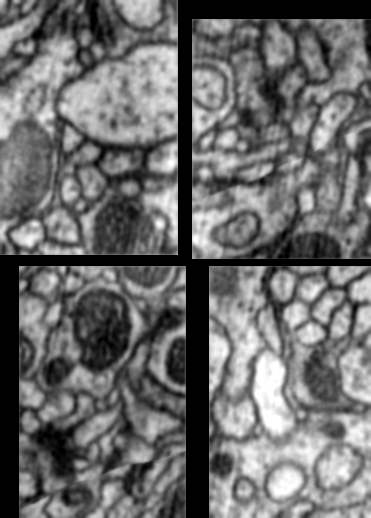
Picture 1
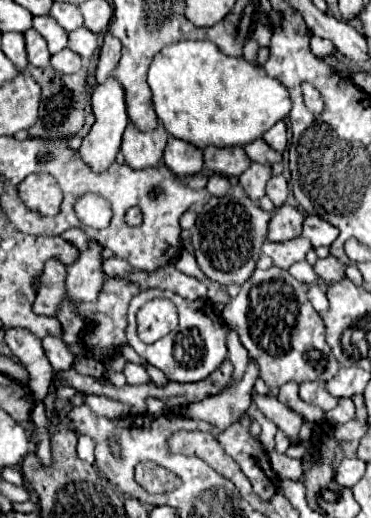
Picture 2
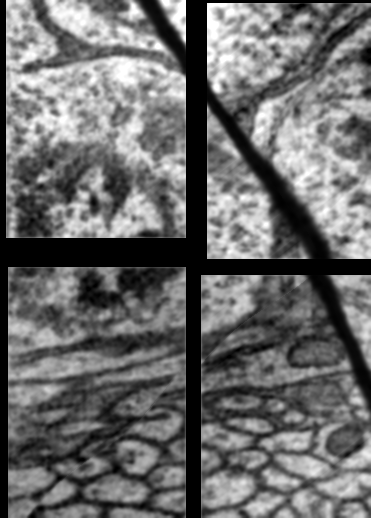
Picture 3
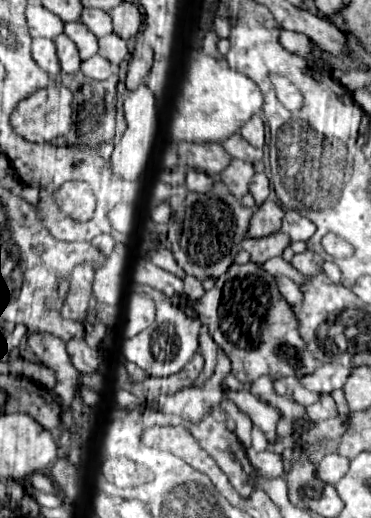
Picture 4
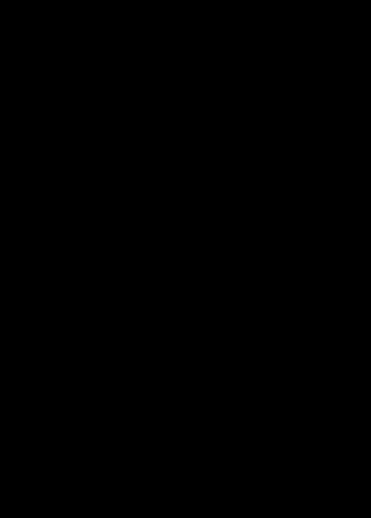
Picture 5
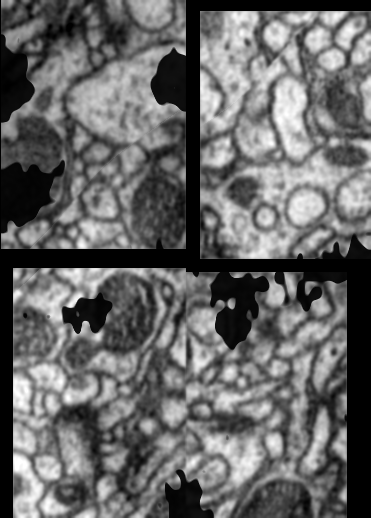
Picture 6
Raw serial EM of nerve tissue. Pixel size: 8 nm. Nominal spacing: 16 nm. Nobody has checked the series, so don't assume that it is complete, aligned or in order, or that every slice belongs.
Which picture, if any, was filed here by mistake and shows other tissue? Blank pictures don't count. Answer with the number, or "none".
3

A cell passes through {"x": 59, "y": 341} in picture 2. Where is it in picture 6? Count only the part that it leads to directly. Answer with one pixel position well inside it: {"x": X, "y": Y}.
{"x": 278, "y": 514}

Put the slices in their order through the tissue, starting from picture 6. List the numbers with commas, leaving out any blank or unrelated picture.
6, 1, 2, 4

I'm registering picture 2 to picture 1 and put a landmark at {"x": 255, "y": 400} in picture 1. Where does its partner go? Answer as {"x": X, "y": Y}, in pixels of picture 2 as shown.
{"x": 122, "y": 128}

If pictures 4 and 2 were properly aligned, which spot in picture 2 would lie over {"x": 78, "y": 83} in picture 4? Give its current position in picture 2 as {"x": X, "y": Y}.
{"x": 47, "y": 77}

